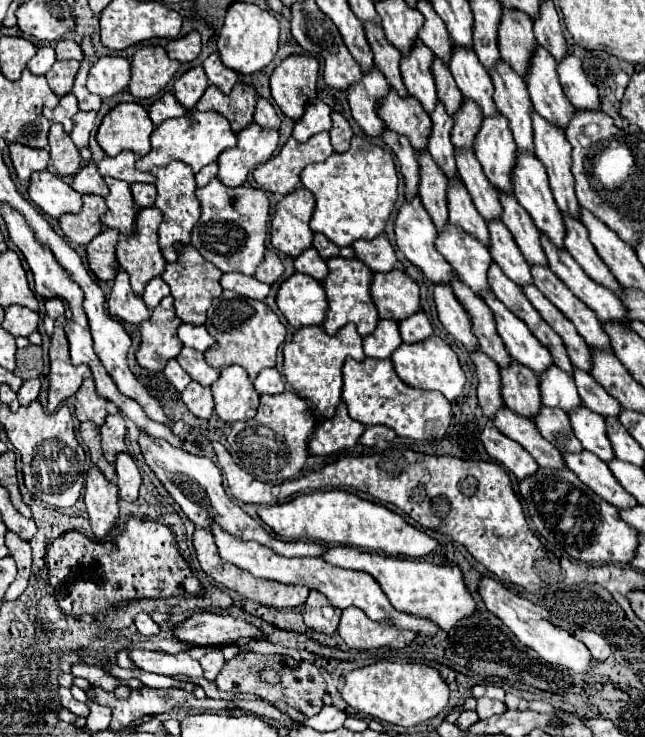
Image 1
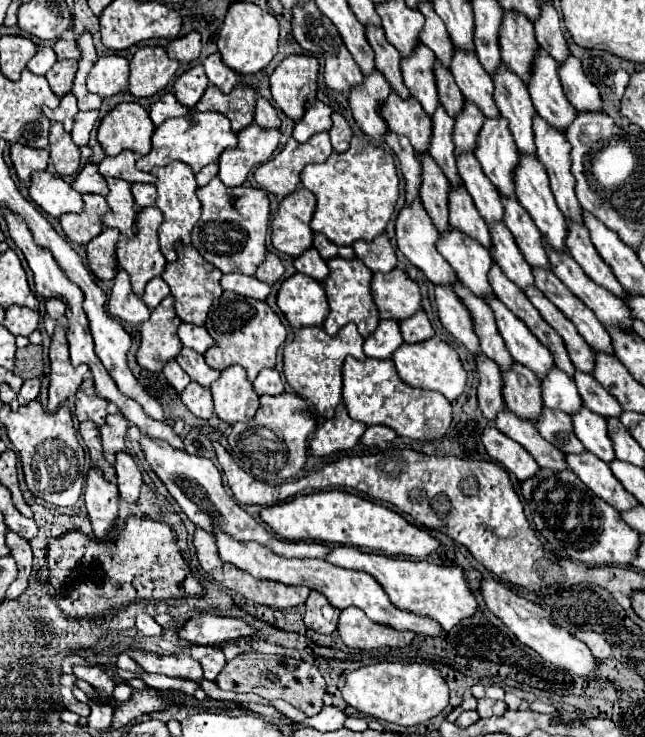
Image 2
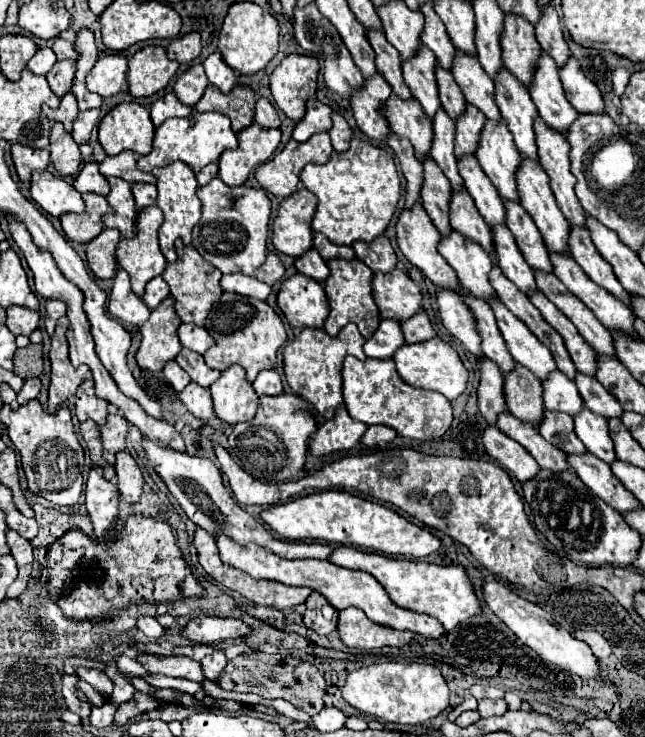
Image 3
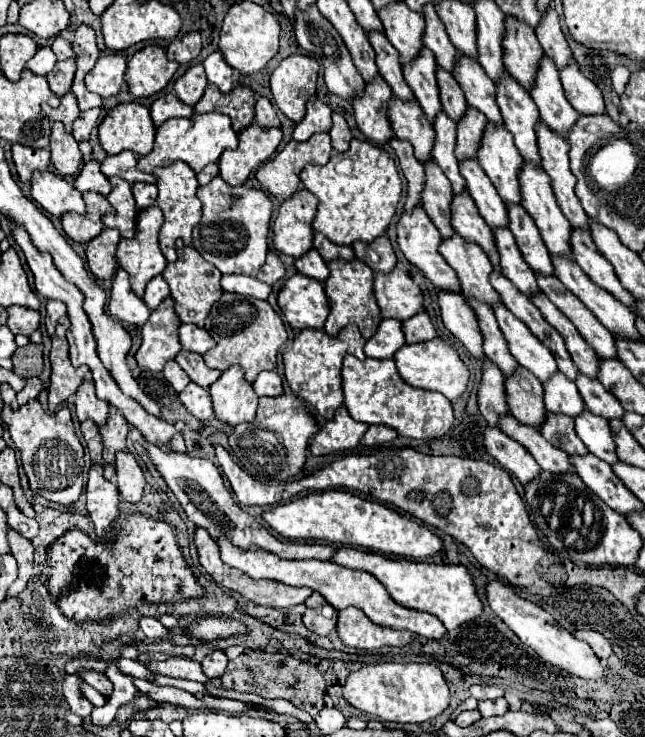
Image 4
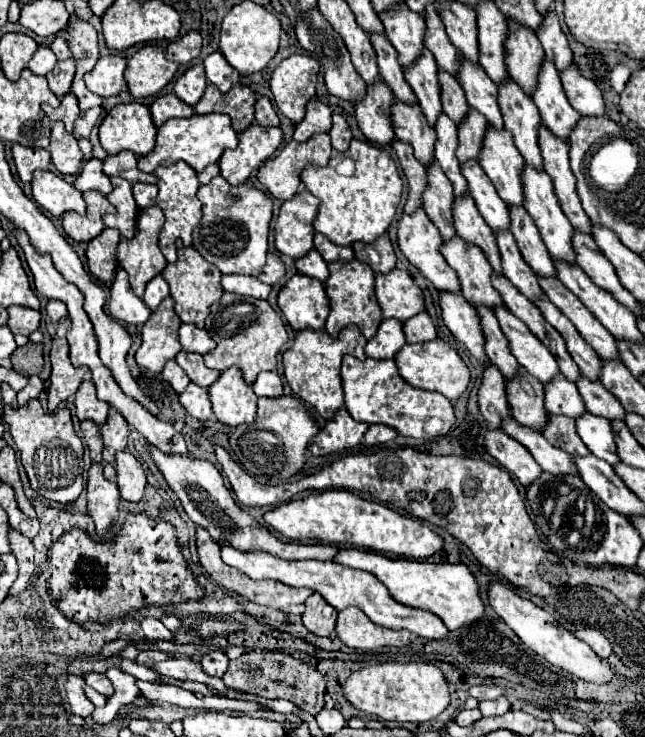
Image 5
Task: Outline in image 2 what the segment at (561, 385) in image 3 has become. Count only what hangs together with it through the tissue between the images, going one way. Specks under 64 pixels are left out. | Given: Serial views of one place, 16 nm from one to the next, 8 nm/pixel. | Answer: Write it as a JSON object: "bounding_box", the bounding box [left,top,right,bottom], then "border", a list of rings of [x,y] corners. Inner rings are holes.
{"bounding_box":[542,368,582,416],"border":[[[554,368],[542,380],[542,400],[544,400],[546,408],[562,410],[570,416],[572,416],[572,412],[578,412],[582,408],[582,400],[580,400],[574,380],[564,376],[564,372],[558,368]]]}

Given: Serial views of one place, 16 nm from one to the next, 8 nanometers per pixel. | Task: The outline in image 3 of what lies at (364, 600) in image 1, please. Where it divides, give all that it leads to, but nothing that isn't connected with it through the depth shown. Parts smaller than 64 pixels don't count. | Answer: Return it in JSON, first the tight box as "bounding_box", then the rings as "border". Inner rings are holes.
{"bounding_box":[216,536,446,638],"border":[[[218,536],[216,544],[220,548],[220,558],[224,560],[224,564],[230,564],[230,566],[246,572],[256,580],[266,578],[266,580],[284,582],[288,586],[308,586],[308,588],[320,592],[336,610],[356,606],[370,620],[374,620],[380,626],[388,626],[388,628],[396,628],[396,630],[410,630],[410,632],[426,636],[426,638],[440,638],[440,636],[446,634],[444,626],[434,616],[426,616],[426,614],[420,614],[420,612],[414,612],[414,610],[398,608],[390,600],[386,590],[378,584],[378,580],[368,572],[342,568],[342,566],[330,564],[326,560],[310,560],[310,558],[308,560],[286,560],[286,558],[280,558],[280,556],[276,556],[276,554],[256,546],[256,544],[250,544],[248,548],[240,548],[232,540],[228,540],[228,536]]]}

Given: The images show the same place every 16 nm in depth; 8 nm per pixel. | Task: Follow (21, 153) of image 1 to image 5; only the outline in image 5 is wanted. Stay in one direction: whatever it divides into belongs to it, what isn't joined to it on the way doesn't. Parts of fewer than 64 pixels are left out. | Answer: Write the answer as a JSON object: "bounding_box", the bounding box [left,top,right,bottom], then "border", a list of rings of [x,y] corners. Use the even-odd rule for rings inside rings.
{"bounding_box":[12,144,50,182],"border":[[[14,144],[12,154],[14,154],[16,170],[18,170],[22,182],[30,182],[34,170],[46,170],[50,164],[48,150],[36,150],[36,148],[26,148],[26,146]]]}

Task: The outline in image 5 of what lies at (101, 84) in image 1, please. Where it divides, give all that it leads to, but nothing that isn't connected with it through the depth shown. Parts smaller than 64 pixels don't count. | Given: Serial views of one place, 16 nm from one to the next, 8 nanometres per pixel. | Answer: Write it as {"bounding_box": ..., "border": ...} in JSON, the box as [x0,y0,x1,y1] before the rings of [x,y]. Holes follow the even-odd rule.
{"bounding_box":[84,54,126,98],"border":[[[110,54],[98,60],[98,64],[88,72],[88,76],[84,76],[84,82],[90,92],[108,98],[126,90],[124,72],[126,72],[126,58]]]}

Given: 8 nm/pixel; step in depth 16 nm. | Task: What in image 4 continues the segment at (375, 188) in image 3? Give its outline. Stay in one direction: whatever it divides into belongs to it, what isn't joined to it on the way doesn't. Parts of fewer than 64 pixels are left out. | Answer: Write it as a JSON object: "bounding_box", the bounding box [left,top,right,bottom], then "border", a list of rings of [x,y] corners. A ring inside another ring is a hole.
{"bounding_box":[300,138,402,246],"border":[[[356,138],[346,152],[334,152],[326,166],[306,166],[300,180],[320,200],[312,228],[340,246],[350,246],[352,242],[370,244],[382,236],[402,196],[402,180],[394,160],[382,148]]]}

